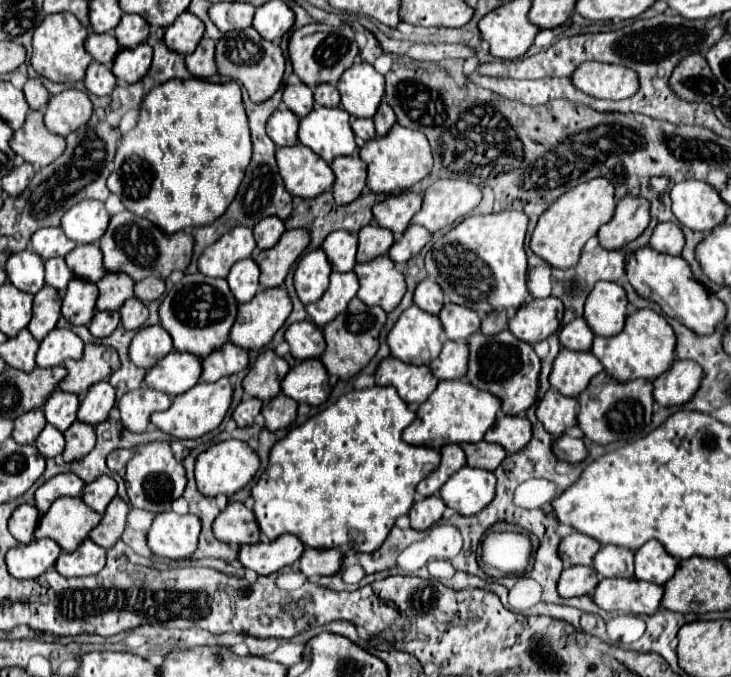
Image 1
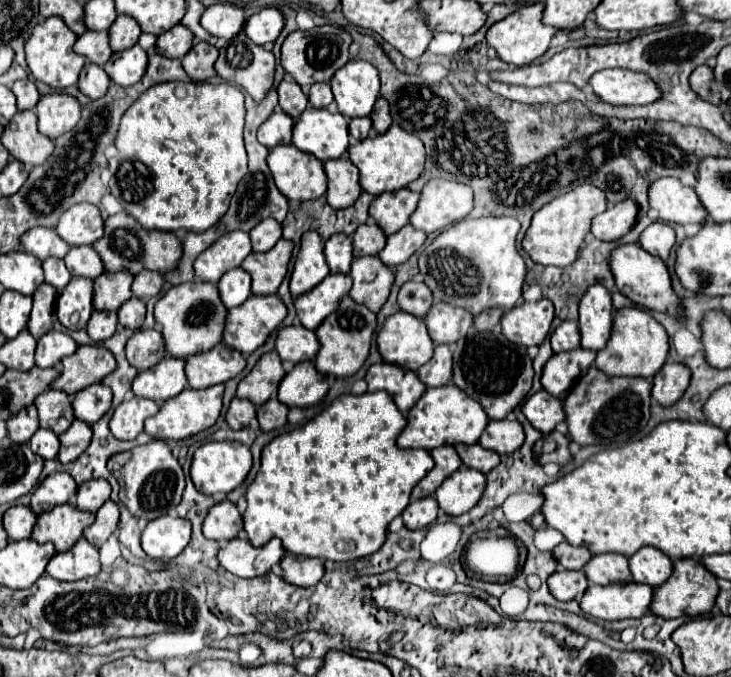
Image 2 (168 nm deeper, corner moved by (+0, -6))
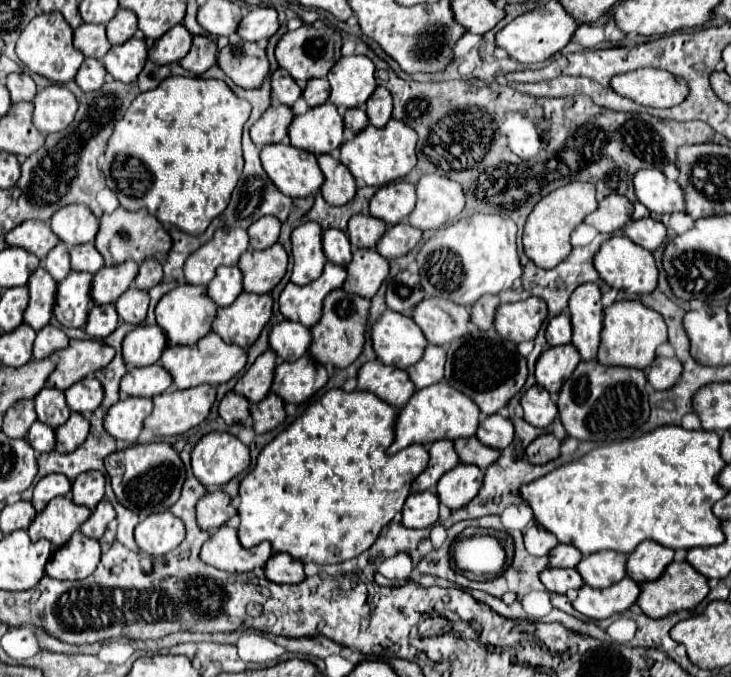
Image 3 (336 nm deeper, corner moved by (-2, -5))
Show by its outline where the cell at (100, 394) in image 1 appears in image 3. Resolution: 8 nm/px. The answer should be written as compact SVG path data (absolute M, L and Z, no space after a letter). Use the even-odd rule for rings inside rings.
M94 376L80 380L78 384L70 386L64 394L66 394L68 408L70 408L72 412L80 412L80 414L84 414L84 416L92 414L92 412L100 406L100 402L102 402L102 398L104 398L102 384L100 384Z

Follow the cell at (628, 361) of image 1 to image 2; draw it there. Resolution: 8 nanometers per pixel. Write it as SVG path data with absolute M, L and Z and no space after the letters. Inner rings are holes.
M622 307L614 313L612 335L608 345L598 351L594 365L608 375L626 375L626 377L646 377L650 379L662 365L668 355L668 335L664 327L640 307Z

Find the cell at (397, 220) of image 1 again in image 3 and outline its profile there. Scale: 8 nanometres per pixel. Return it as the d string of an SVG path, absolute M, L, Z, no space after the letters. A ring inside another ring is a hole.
M392 182L382 186L370 200L370 214L394 226L408 218L416 206L416 186L410 182Z

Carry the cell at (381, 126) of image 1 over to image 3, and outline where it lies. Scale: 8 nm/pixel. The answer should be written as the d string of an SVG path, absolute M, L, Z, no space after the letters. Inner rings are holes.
M378 86L374 90L374 94L366 102L366 114L368 114L372 126L376 126L376 128L386 126L386 122L392 118L392 98L386 88Z

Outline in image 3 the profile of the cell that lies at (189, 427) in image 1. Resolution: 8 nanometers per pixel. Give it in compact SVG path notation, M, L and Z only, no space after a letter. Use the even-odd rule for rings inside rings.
M196 386L188 390L166 390L152 398L154 410L144 420L144 428L154 436L176 436L198 426L208 418L216 400L216 388Z

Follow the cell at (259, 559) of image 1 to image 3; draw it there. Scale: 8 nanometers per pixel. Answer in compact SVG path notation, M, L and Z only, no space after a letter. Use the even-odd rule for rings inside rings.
M222 526L216 534L212 534L200 552L200 558L206 564L226 572L252 572L254 568L264 568L270 556L272 546L268 542L244 548L238 540L238 532L230 526Z

